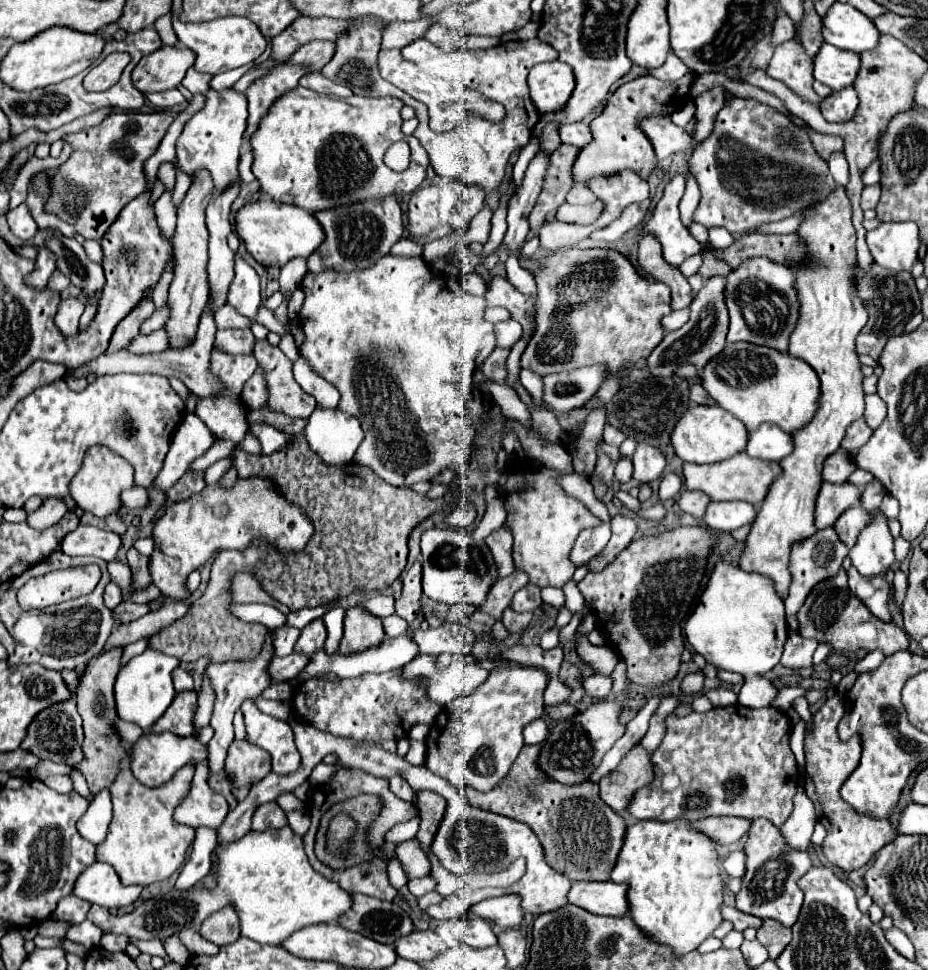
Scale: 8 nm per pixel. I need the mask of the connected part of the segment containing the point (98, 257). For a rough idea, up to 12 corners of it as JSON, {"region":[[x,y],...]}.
{"region":[[84,241],[86,255],[102,263],[100,241]]}

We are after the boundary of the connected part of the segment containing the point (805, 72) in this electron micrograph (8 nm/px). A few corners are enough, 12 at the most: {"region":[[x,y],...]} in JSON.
{"region":[[796,39],[776,47],[766,73],[804,99],[812,91],[812,59]]}

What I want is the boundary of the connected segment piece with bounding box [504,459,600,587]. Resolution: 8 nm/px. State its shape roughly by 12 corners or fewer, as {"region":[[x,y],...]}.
{"region":[[510,461],[504,497],[514,565],[562,587],[576,535],[600,519],[562,489],[564,471]]}

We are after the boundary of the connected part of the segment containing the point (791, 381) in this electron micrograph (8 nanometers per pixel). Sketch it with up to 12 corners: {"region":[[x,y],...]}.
{"region":[[726,343],[706,393],[746,429],[816,413],[816,371],[788,351]]}

